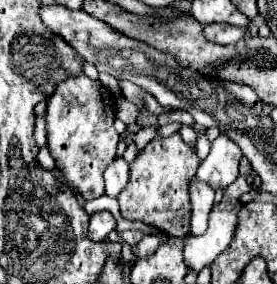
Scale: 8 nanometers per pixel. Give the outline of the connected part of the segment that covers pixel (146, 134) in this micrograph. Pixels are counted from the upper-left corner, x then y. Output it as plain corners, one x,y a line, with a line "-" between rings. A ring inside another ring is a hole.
142,128
136,136
134,136
134,144
136,144
136,148
138,150
142,150
150,140
154,140
154,136
156,136
156,130
154,128

